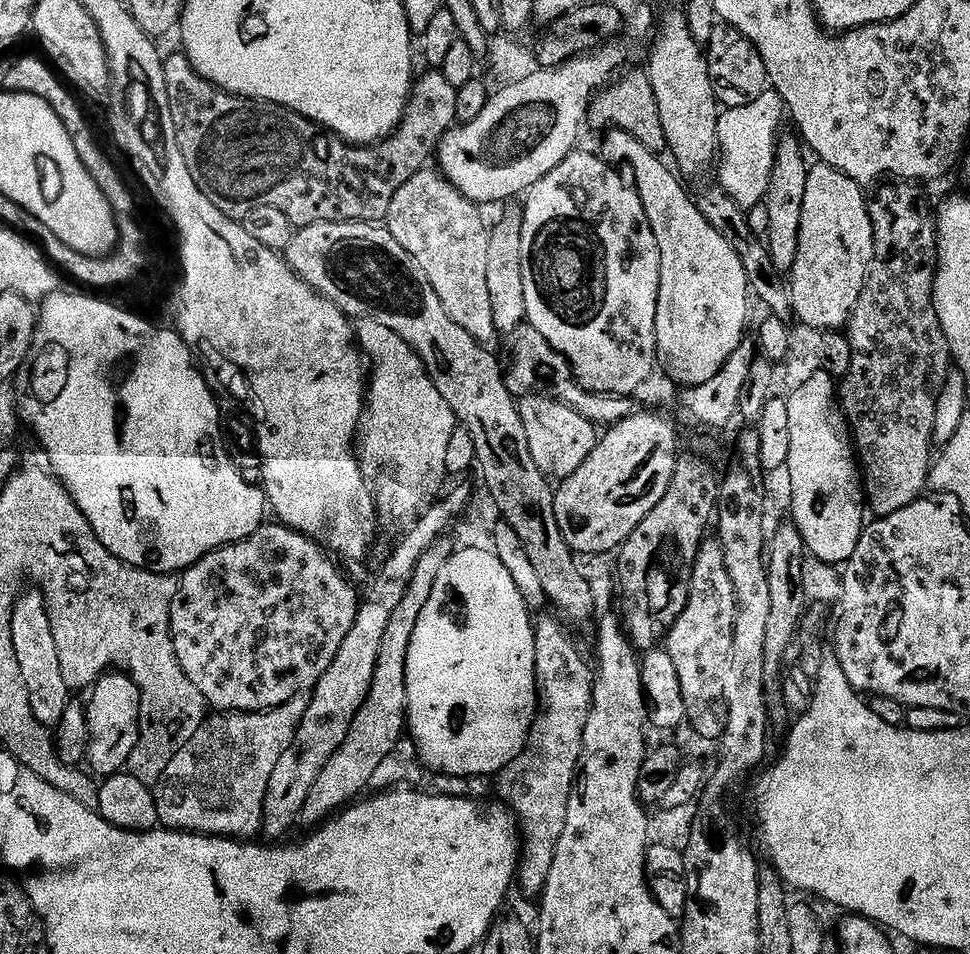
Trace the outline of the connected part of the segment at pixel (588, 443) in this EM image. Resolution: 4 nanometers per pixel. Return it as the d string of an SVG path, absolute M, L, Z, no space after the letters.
M536 400L532 404L532 417L527 417L529 446L533 452L534 462L548 478L563 478L574 474L598 443L598 428L586 419L578 410L574 410L563 400Z

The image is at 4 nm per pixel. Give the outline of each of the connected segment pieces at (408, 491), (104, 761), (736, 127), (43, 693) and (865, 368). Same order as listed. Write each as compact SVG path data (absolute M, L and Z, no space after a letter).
M361 319L355 329L358 347L370 361L370 391L366 396L368 403L364 419L366 428L368 424L368 457L363 457L362 464L368 470L384 468L384 477L380 480L380 500L378 496L379 511L396 520L404 520L407 516L415 517L441 495L444 476L449 475L446 452L450 438L458 430L458 421L452 408L435 388L429 369L420 360L420 354L402 337L394 334L394 330L387 328L383 319L374 319Z
M119 670L101 676L91 692L92 701L86 704L90 726L87 763L92 764L91 771L97 777L107 778L123 773L130 754L134 754L134 746L140 737L140 692L131 675Z
M769 90L762 94L762 98L750 102L750 106L727 109L720 117L718 169L720 168L721 180L718 182L743 210L758 207L767 197L772 182L778 137L781 135L780 123L784 116L786 118L784 100L775 90Z
M39 590L27 592L17 595L12 606L12 645L16 650L20 677L24 680L32 703L34 718L52 730L62 722L62 714L66 714L66 706L70 703L70 680L64 665L60 663L60 651L56 649L44 593Z
M899 181L897 183L897 187L892 189L886 196L884 197L876 197L875 196L871 199L870 205L869 205L869 212L871 214L872 218L872 225L875 227L875 258L872 260L872 265L869 268L868 272L868 279L865 281L865 288L864 292L860 296L859 304L855 308L851 321L850 321L850 329L852 328L852 334L850 333L850 341L852 343L853 348L853 360L852 360L852 369L850 375L839 385L838 388L838 396L839 399L842 401L842 407L844 410L844 415L848 418L848 426L852 429L852 439L854 441L854 448L855 451L858 453L858 460L859 463L862 465L862 472L865 477L867 477L866 480L866 504L869 509L872 508L874 511L876 511L875 515L877 517L882 516L889 516L890 514L894 514L898 510L902 510L906 506L910 506L918 499L921 499L925 495L924 487L927 486L927 484L930 484L930 473L932 470L932 466L934 463L934 452L932 456L932 444L934 440L934 414L936 413L936 399L940 396L940 389L944 387L944 379L948 376L948 373L952 370L952 349L949 346L949 340L946 338L945 330L943 326L941 325L941 318L940 315L937 312L937 306L936 306L936 299L935 299L935 287L938 283L938 269L939 269L939 235L938 235L938 226L935 222L935 219L932 217L932 219L928 218L925 210L923 209L924 206L922 203L918 202L916 200L916 190L917 188L915 185L912 185L909 181Z

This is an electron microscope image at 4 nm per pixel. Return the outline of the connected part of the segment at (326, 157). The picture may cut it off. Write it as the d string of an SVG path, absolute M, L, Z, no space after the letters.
M179 54L180 56L167 57L164 60L164 77L168 83L168 102L166 105L167 111L172 111L172 122L176 126L174 136L179 140L181 152L185 156L188 167L192 169L197 183L200 184L201 189L207 192L212 197L213 201L219 202L219 206L227 216L232 217L233 220L243 221L244 216L247 215L252 208L262 206L272 206L277 210L282 210L286 214L286 218L297 229L302 229L308 224L318 223L324 221L326 223L339 222L380 222L387 217L388 211L391 208L391 203L394 202L394 196L414 174L419 171L427 169L430 162L428 159L436 152L436 147L440 144L440 139L447 134L452 128L452 123L457 123L456 111L458 110L458 100L461 93L451 85L444 77L443 71L428 70L424 77L415 81L412 94L408 99L408 109L404 112L404 118L400 122L399 128L388 137L387 140L381 140L375 146L340 146L344 148L336 148L333 152L327 152L320 144L312 144L312 136L308 133L310 129L310 121L304 116L299 116L296 112L289 112L287 110L273 111L268 106L257 106L255 103L249 102L243 98L237 98L228 95L226 92L220 91L215 84L210 80L203 80L197 74L196 69L193 68L192 63L188 61L187 55Z

